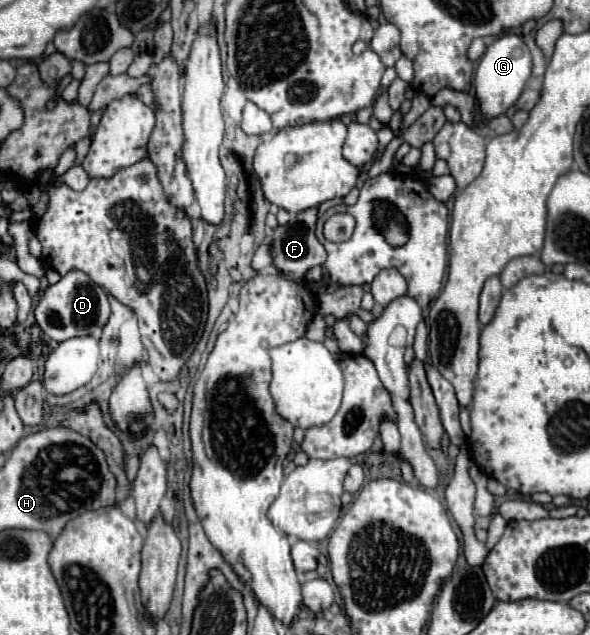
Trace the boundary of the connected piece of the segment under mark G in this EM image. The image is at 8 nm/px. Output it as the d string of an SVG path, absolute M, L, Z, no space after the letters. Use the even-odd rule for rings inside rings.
M504 33L492 45L488 45L486 53L476 65L476 75L474 75L476 97L478 97L484 119L494 119L494 117L504 115L518 101L530 77L530 71L532 71L532 57L520 35Z

